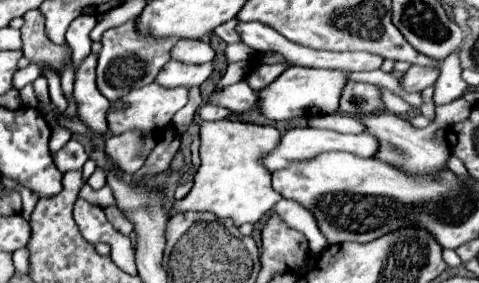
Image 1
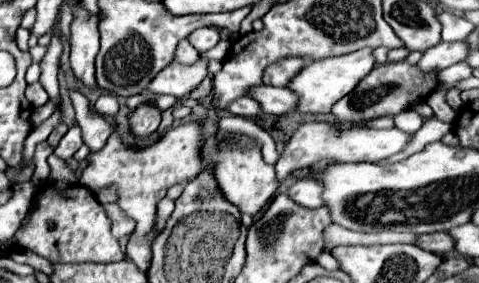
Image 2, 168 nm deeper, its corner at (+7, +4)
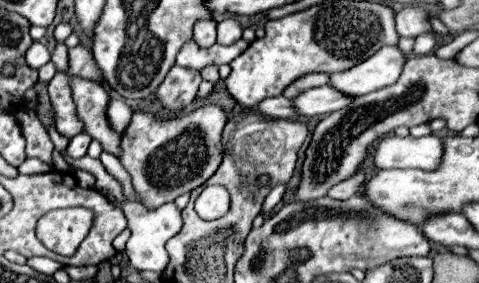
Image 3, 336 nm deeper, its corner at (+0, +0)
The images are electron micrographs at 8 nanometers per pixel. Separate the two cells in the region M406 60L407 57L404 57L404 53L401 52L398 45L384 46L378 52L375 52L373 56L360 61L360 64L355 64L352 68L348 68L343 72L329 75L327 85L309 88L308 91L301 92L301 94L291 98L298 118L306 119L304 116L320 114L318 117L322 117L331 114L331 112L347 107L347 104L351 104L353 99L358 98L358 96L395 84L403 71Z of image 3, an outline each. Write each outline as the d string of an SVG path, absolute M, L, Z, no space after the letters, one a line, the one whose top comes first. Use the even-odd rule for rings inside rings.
M384 46L360 64L329 75L327 85L352 99L395 84L407 57L399 46Z
M325 85L309 88L308 91L301 92L301 94L291 98L291 101L298 118L306 119L304 116L320 114L318 117L322 117L336 110L341 110L347 107L347 104L351 104L353 99Z

